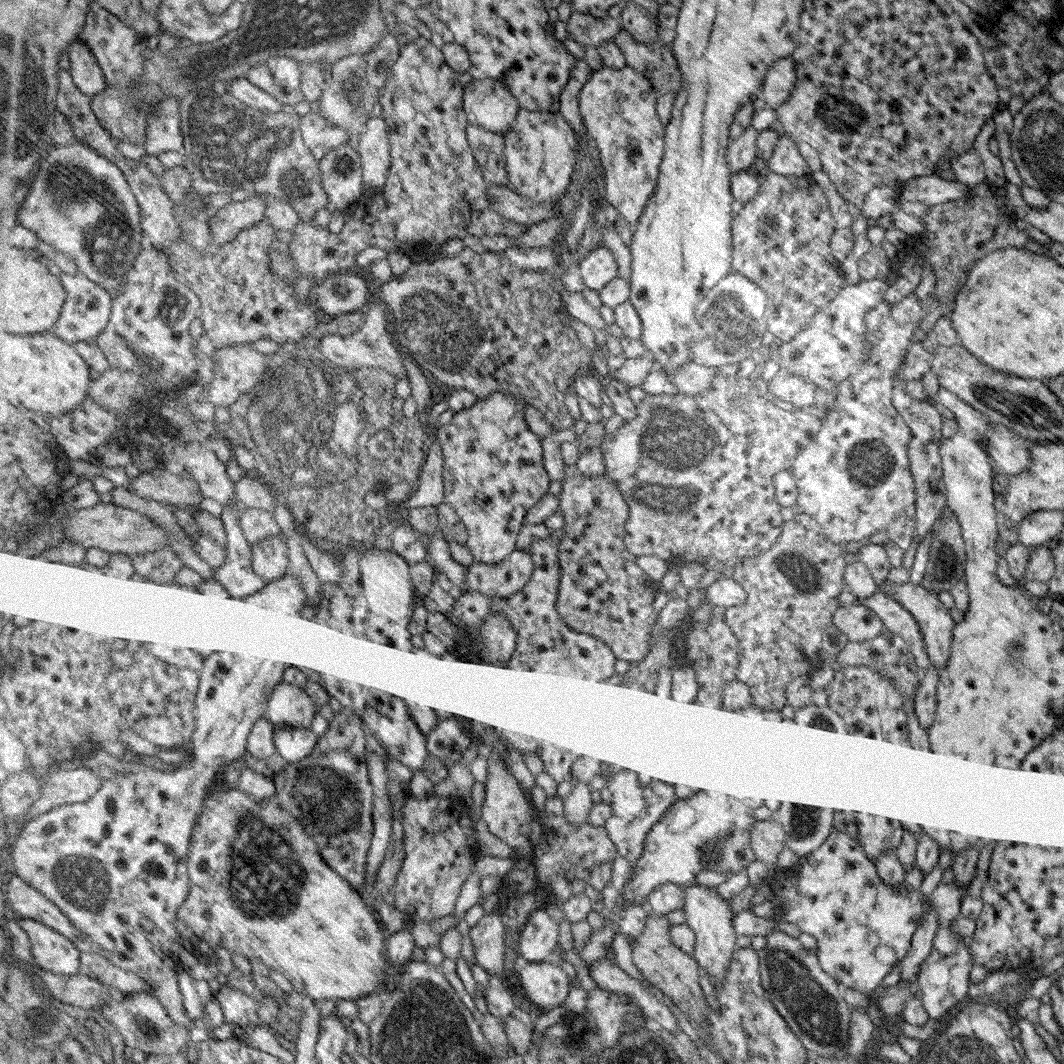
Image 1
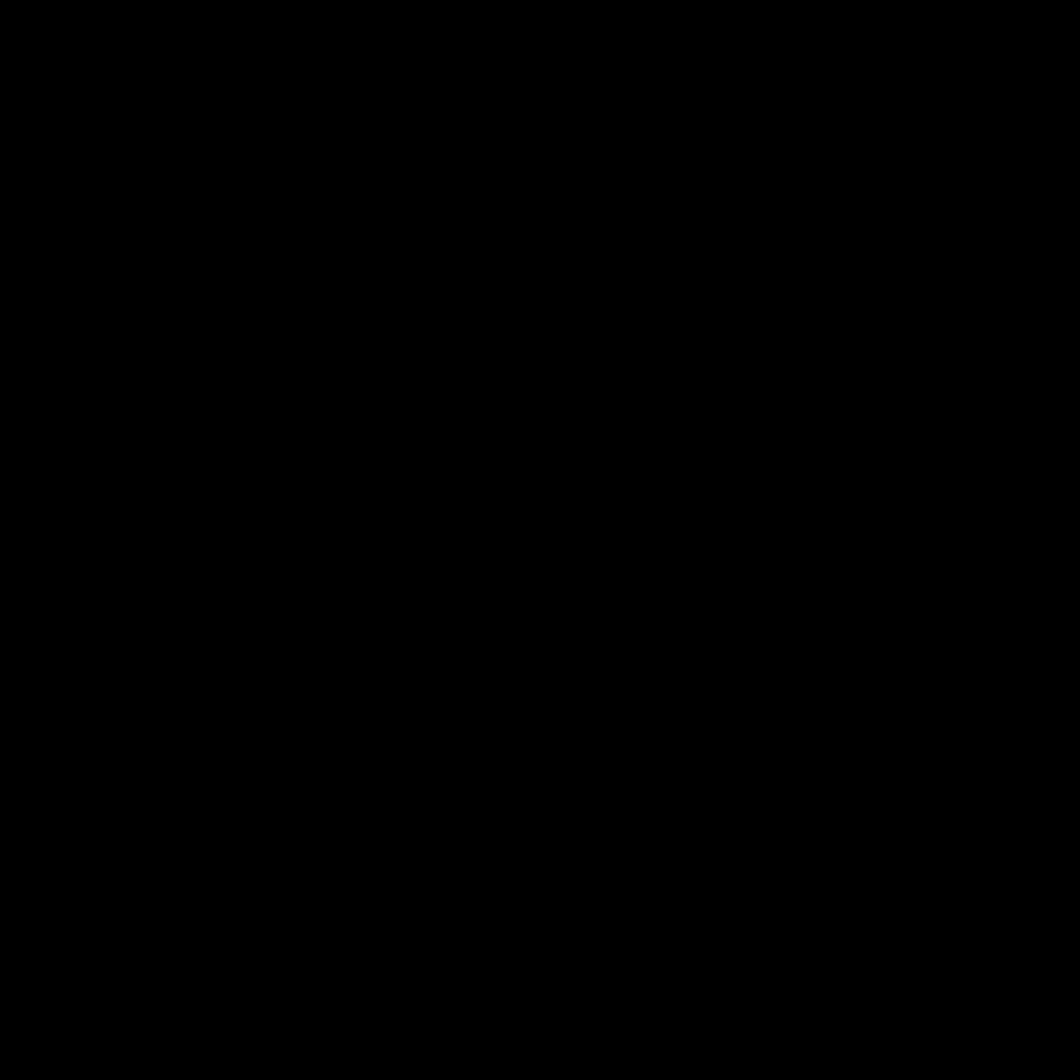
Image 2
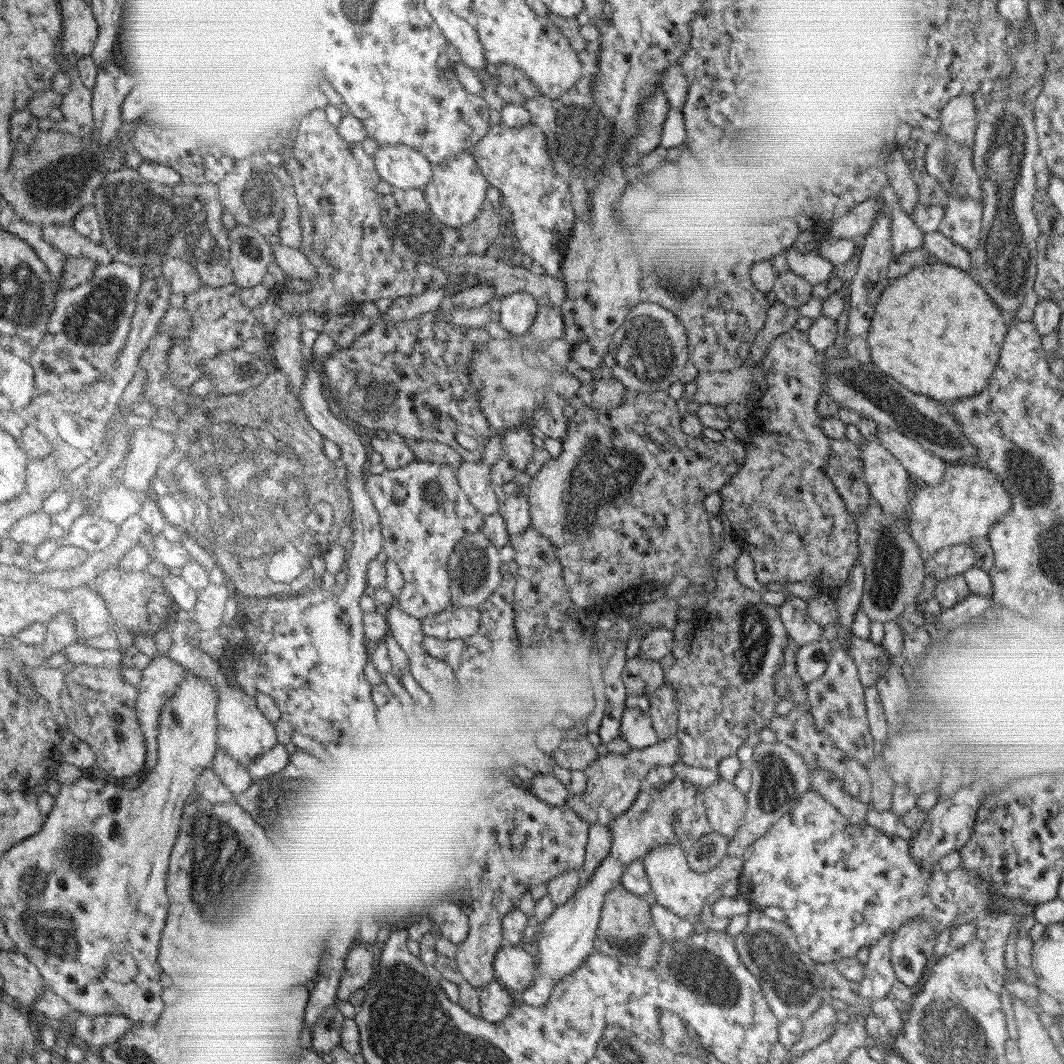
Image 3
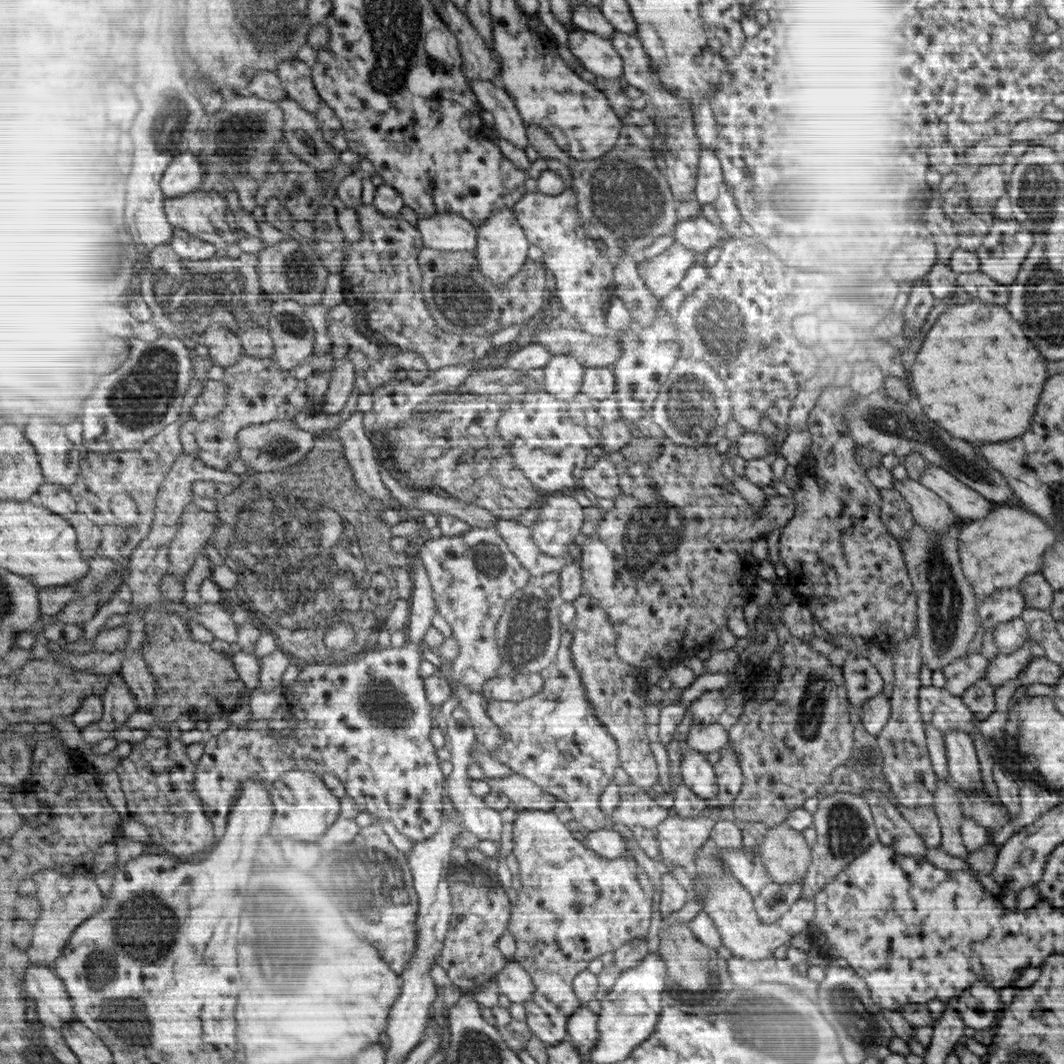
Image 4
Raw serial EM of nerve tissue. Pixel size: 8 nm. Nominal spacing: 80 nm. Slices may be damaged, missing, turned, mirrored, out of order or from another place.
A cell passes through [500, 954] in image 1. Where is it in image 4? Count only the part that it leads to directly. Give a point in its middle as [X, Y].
[514, 982]

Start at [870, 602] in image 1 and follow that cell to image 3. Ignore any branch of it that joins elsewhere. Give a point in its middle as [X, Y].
[871, 660]

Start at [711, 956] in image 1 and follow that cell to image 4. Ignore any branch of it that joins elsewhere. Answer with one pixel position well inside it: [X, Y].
[731, 907]

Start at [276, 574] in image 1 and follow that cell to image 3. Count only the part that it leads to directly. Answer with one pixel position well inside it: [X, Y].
[209, 611]

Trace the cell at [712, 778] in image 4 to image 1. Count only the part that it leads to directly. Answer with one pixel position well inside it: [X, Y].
[685, 685]

